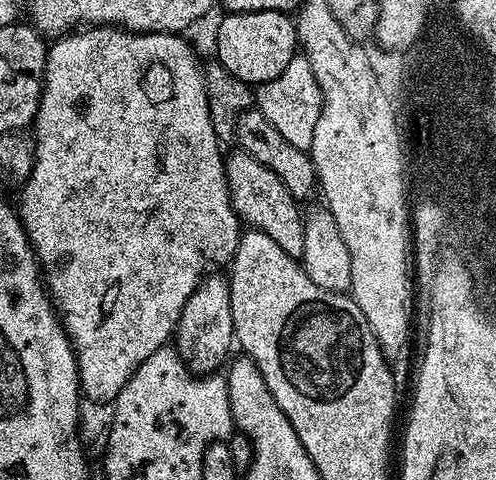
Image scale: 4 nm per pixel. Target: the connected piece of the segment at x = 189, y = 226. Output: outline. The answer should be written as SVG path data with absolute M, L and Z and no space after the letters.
M95 25L58 36L54 40L57 42L48 46L44 85L35 120L35 163L24 182L26 185L21 193L19 216L38 262L47 270L47 289L58 314L63 315L65 331L77 355L77 377L81 380L81 391L88 400L90 397L93 401L116 402L119 391L123 391L137 368L151 359L155 351L170 344L187 299L191 299L206 276L205 257L209 261L232 262L233 252L243 232L242 222L229 199L226 158L223 153L221 157L223 145L215 135L205 90L205 74L202 66L197 66L197 57L185 39L176 33L130 33L128 29L116 25Z

